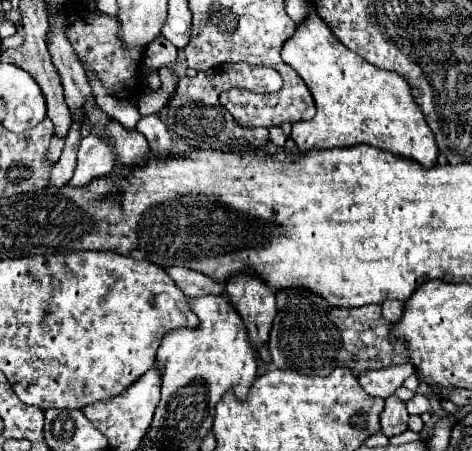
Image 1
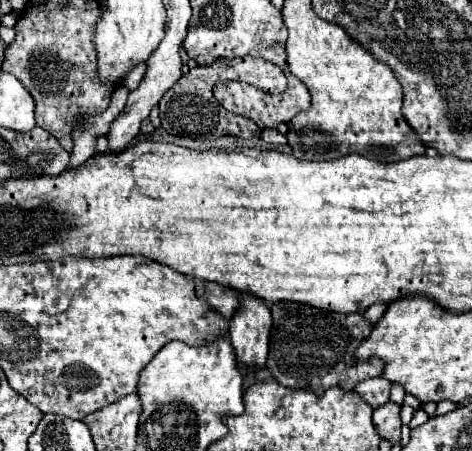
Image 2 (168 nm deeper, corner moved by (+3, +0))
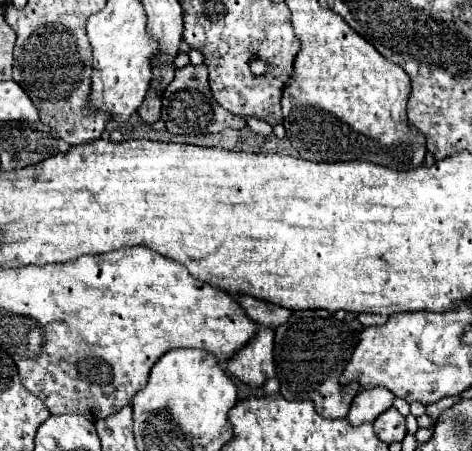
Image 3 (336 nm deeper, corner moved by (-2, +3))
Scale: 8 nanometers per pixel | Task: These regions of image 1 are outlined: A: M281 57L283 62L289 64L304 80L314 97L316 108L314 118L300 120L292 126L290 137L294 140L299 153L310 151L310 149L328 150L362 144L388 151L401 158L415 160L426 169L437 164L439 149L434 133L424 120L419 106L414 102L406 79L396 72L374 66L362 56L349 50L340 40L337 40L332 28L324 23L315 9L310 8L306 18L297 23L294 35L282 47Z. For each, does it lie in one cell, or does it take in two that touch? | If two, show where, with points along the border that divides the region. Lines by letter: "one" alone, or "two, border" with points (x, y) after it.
A: one

